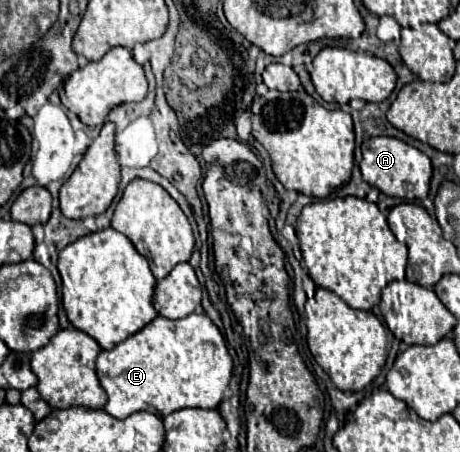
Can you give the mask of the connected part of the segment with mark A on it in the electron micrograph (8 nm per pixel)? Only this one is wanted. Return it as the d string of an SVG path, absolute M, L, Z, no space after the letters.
M370 137L362 143L362 177L370 185L378 187L382 193L390 197L402 199L424 199L428 195L432 165L430 159L418 151L416 147L394 139L394 137Z

